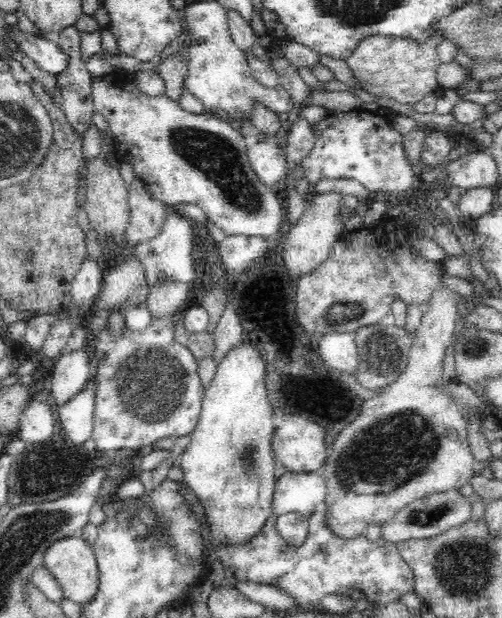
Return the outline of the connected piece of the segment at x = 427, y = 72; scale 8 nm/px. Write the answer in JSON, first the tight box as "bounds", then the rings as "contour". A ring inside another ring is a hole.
{"bounds":[344,36,441,105],"contour":[[[434,36],[426,43],[416,43],[406,38],[370,37],[356,51],[352,51],[344,63],[368,93],[414,105],[424,96],[441,89],[436,82],[436,69],[441,63],[437,54],[439,42]]]}

